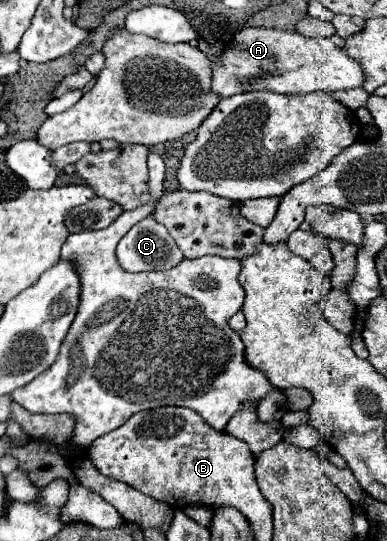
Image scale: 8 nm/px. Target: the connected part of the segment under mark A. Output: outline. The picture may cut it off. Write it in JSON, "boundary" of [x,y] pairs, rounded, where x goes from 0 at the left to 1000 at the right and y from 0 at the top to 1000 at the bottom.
{"boundary":[[[641,48],[625,52],[579,96],[548,115],[548,174],[584,181],[625,170],[713,170],[739,177],[786,177],[801,170],[863,170],[920,163],[941,152],[930,118],[889,104],[853,70],[796,70],[724,52]]]}

